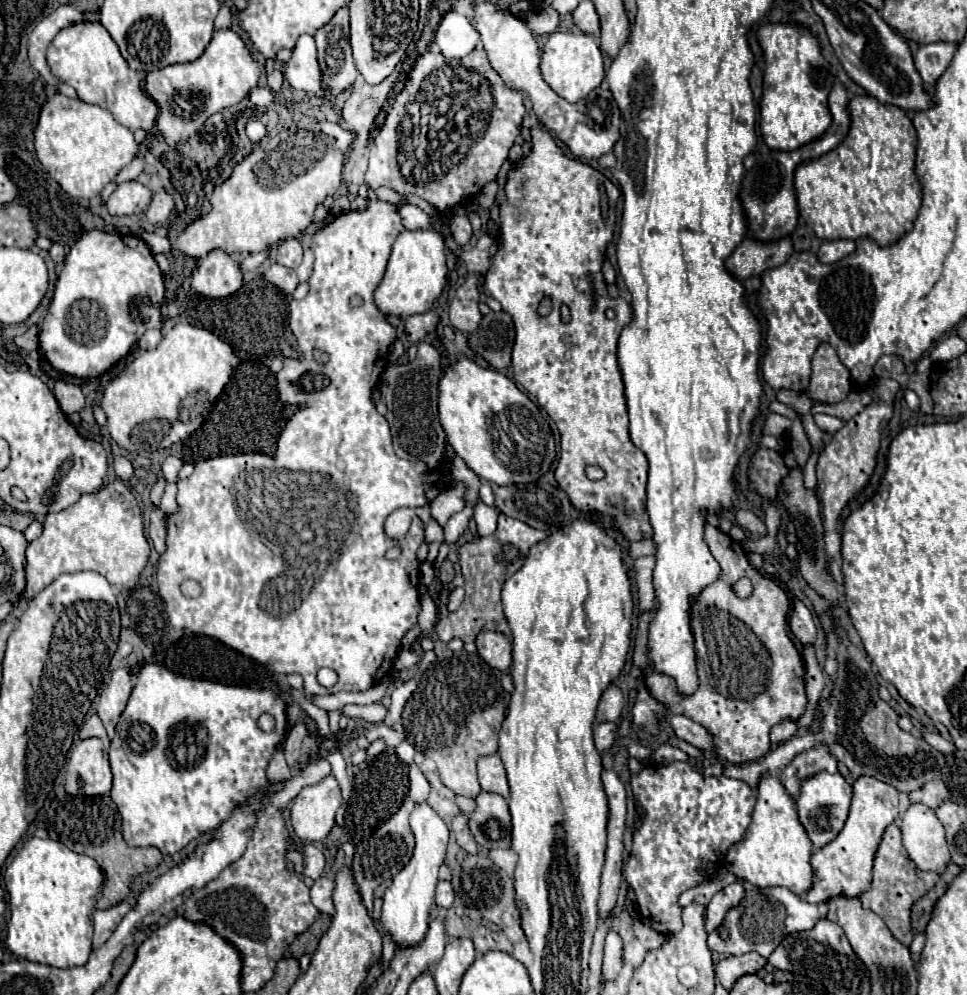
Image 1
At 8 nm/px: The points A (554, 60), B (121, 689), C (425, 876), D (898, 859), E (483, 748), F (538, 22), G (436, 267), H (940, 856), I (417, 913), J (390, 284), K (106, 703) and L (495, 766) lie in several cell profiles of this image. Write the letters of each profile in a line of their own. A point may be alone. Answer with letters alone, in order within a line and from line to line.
A
B K
C I
D
E
F
G J
H
L

